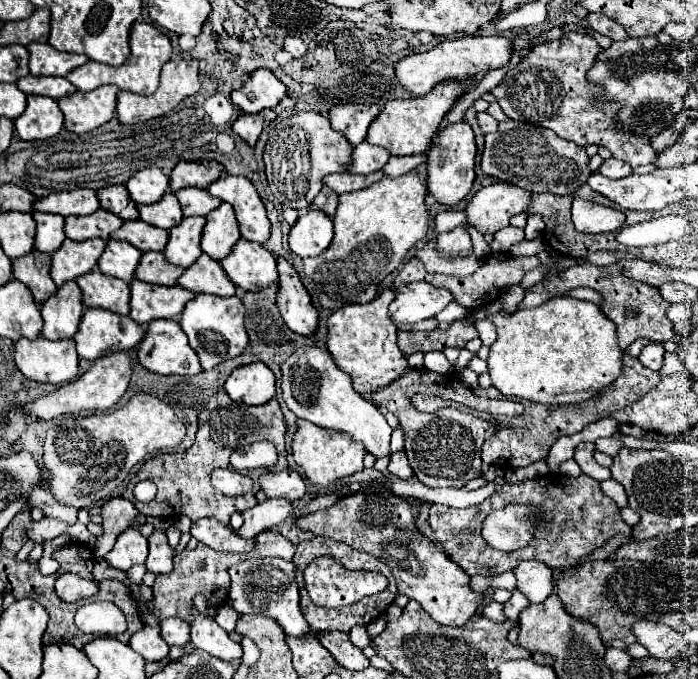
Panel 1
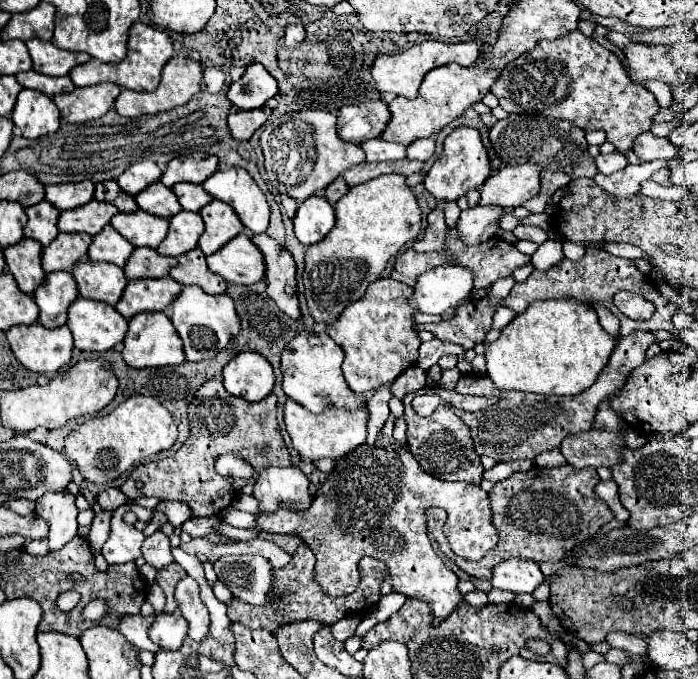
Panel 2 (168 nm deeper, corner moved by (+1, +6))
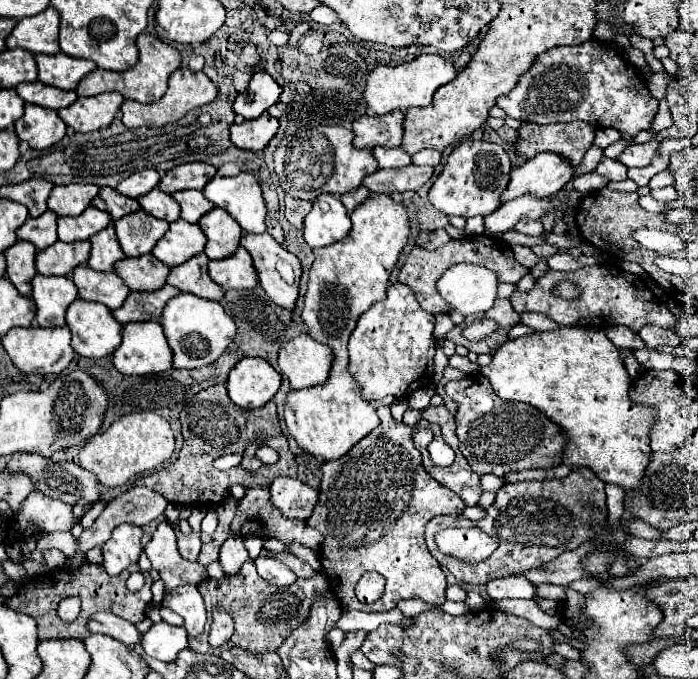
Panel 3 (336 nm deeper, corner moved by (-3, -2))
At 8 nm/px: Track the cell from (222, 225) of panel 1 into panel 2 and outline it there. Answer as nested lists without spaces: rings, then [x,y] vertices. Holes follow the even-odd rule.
[[[214,199],[200,211],[200,215],[206,225],[200,237],[200,249],[204,255],[212,255],[244,229],[234,209],[230,209],[230,205],[226,205],[224,201]]]

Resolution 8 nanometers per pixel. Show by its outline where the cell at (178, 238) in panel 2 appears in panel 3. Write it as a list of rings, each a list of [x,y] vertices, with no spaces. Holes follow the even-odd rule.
[[[184,219],[170,223],[170,229],[152,249],[152,255],[166,263],[168,267],[176,267],[196,253],[202,253],[206,247],[206,237],[198,225],[192,225]]]

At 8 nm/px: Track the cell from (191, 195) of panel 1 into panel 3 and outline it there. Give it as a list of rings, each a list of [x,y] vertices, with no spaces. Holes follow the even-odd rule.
[[[178,191],[172,197],[182,207],[180,217],[186,219],[188,223],[198,223],[202,215],[206,215],[210,209],[214,209],[214,205],[210,205],[210,201],[206,201],[206,197],[202,197],[202,191]]]

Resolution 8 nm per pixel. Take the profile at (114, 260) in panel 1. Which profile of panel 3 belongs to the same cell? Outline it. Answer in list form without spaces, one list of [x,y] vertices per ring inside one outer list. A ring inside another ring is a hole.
[[[108,225],[100,233],[96,233],[90,239],[90,243],[92,243],[92,251],[90,251],[88,265],[96,271],[112,271],[114,263],[124,259],[124,253],[118,245],[118,239],[116,239],[112,225]]]

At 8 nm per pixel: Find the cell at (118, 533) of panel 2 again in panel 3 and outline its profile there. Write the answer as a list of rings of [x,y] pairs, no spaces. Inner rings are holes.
[[[118,525],[112,531],[112,537],[102,545],[104,567],[110,575],[120,575],[128,565],[136,563],[142,553],[142,539],[144,531],[136,525]]]

